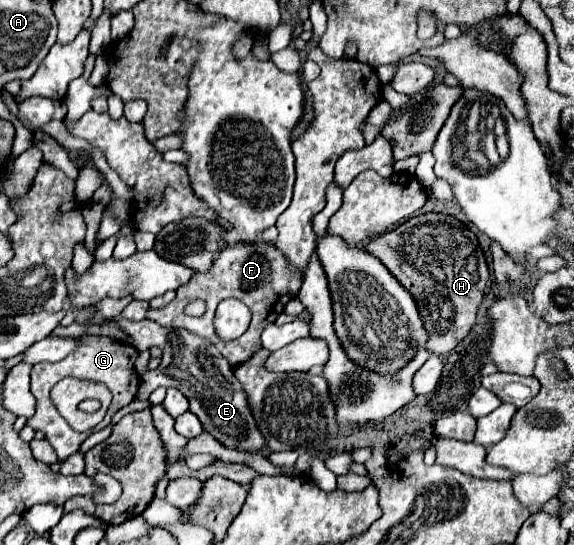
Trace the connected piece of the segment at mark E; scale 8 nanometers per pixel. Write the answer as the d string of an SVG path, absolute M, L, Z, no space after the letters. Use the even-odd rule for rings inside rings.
M117 316L115 320L133 338L133 346L137 350L145 350L147 346L163 348L163 360L159 368L141 376L141 386L137 392L139 400L147 400L149 394L159 386L175 386L187 396L191 404L189 410L197 414L197 418L203 422L203 428L221 444L247 452L259 452L265 446L265 440L251 416L241 384L235 380L229 362L209 340L181 328L165 328L153 320L129 322L123 316Z

